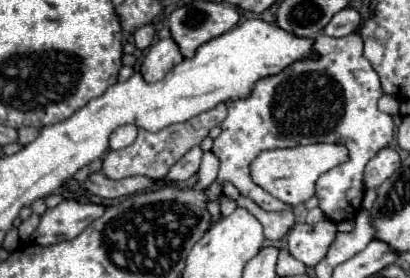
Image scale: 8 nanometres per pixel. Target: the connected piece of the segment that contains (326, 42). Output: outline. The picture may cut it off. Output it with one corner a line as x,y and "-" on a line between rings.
320,33
314,37
312,47
318,59
302,59
288,65
288,69
278,75
262,77
248,97
226,103
228,117
220,125
222,133
214,139
212,147
220,159
220,173
218,181
206,189
210,197
208,209
214,223
220,219
216,199
222,195
224,181
234,183
242,195
250,197
264,211
288,209
288,205
280,203
256,183
246,181
246,169
264,149
296,147
314,141
340,143
350,155
346,163
330,169
316,183
316,197
324,217
332,223
340,223
354,219
360,213
364,199
364,167
380,149
390,145
394,137
394,121
390,115
378,111
378,99
384,93
376,71
362,55
362,37
358,33
340,39

